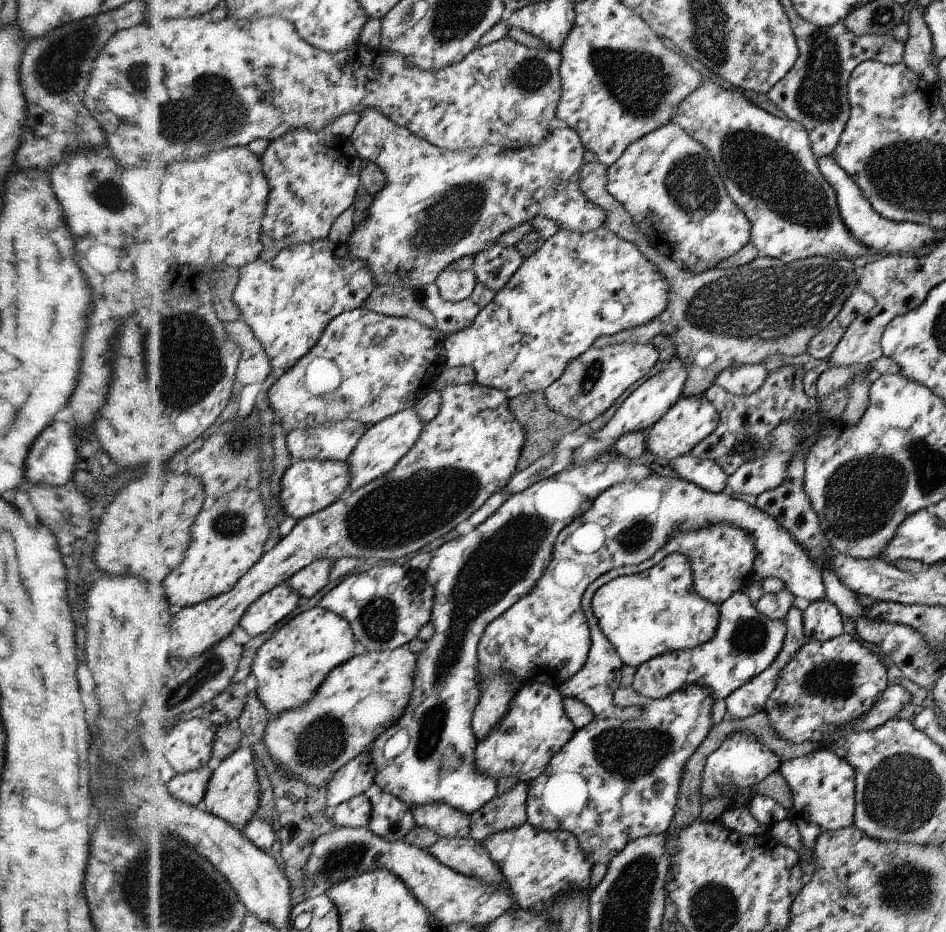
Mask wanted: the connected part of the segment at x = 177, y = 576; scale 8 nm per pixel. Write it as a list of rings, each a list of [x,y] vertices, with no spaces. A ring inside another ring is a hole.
[[[239,489],[222,497],[211,509],[201,512],[193,529],[193,544],[189,548],[184,564],[177,566],[164,582],[164,592],[175,610],[202,604],[234,590],[238,582],[265,556],[266,550],[264,548],[266,548],[266,542],[272,534],[270,524],[266,520],[264,498],[258,489]]]

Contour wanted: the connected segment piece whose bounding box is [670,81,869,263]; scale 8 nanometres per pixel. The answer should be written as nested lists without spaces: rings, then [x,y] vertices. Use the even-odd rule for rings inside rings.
[[[702,81],[701,85],[693,93],[690,93],[681,104],[678,104],[670,122],[681,126],[689,135],[693,135],[713,155],[714,162],[717,163],[717,169],[721,171],[721,177],[725,181],[725,186],[728,188],[730,196],[749,218],[749,221],[753,223],[751,243],[759,250],[760,256],[791,263],[820,255],[823,257],[834,255],[834,258],[848,258],[853,260],[858,256],[866,253],[869,254],[869,249],[866,249],[861,243],[856,241],[853,235],[849,233],[845,223],[842,222],[837,205],[837,193],[818,168],[818,158],[813,153],[812,143],[809,141],[809,133],[798,122],[794,122],[788,118],[774,116],[766,112],[763,108],[758,107],[757,104],[753,104],[751,100],[746,99],[741,92],[722,88],[712,81]]]

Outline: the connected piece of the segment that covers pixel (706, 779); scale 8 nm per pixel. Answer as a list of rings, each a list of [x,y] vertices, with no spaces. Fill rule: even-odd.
[[[738,731],[731,734],[718,750],[710,753],[708,756],[701,786],[701,799],[705,802],[706,798],[714,796],[720,792],[722,786],[733,784],[740,788],[739,794],[746,798],[749,794],[750,786],[762,782],[766,776],[772,774],[775,770],[781,768],[782,760],[770,747],[762,743],[756,735],[748,731]]]

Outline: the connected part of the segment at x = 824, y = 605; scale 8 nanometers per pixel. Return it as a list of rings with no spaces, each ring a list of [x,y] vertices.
[[[826,598],[811,602],[802,614],[808,640],[826,642],[844,633],[841,611]]]

